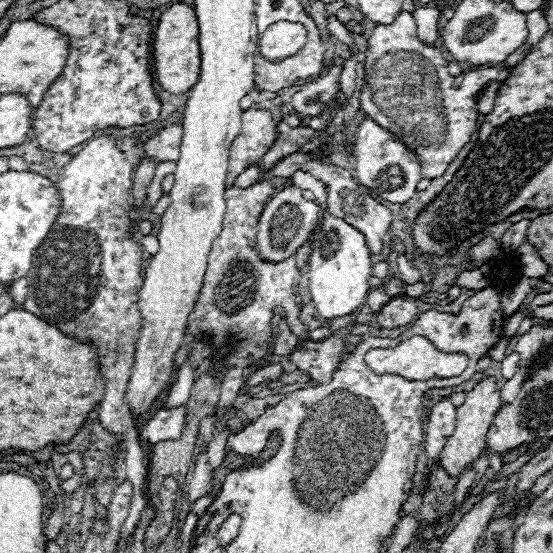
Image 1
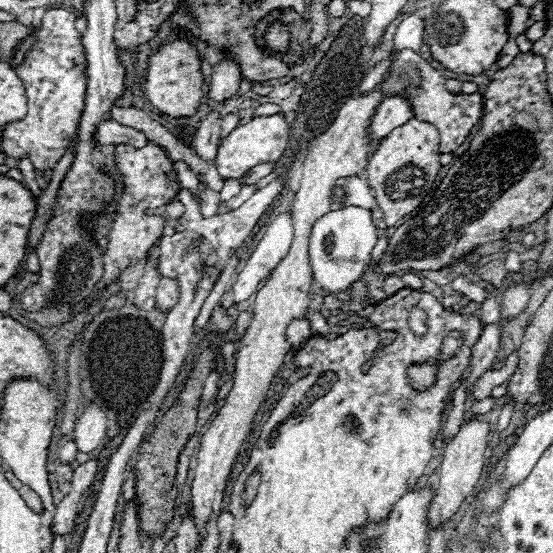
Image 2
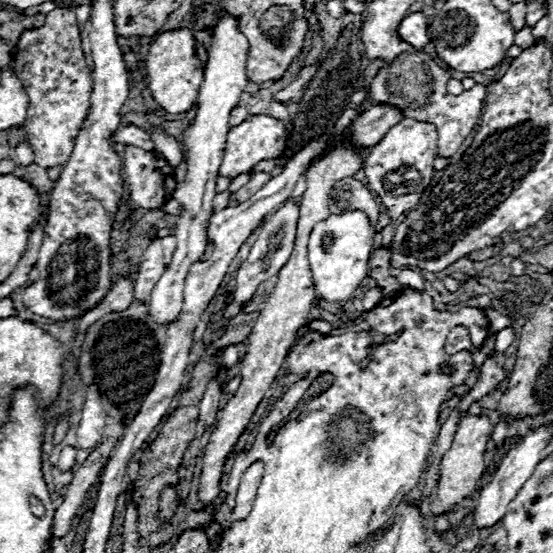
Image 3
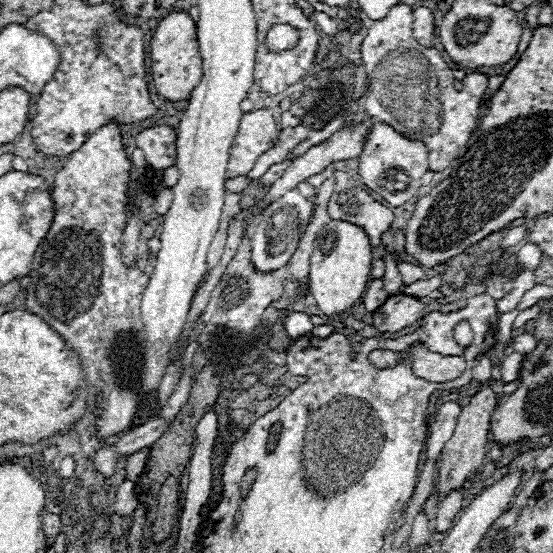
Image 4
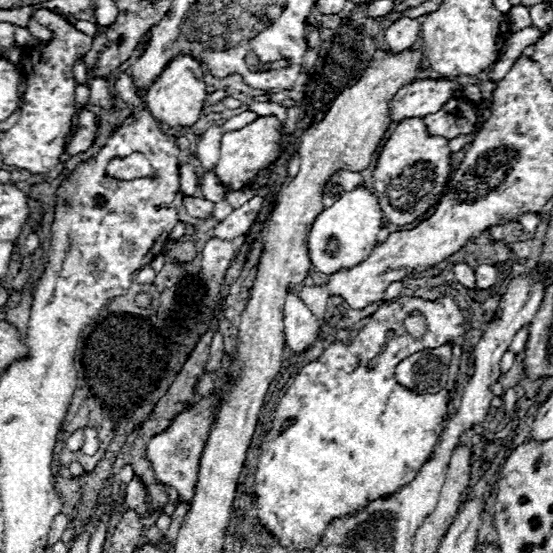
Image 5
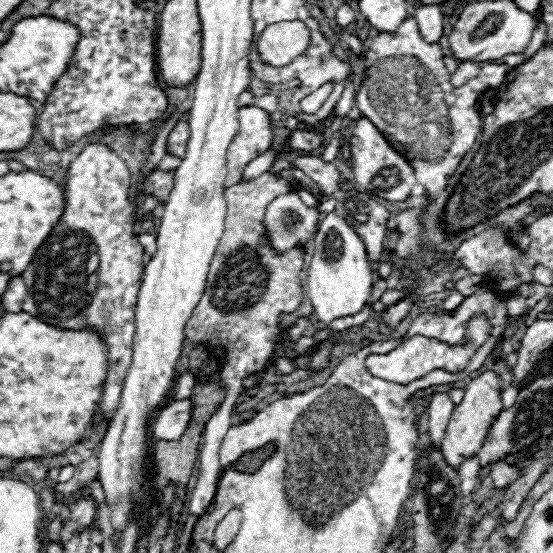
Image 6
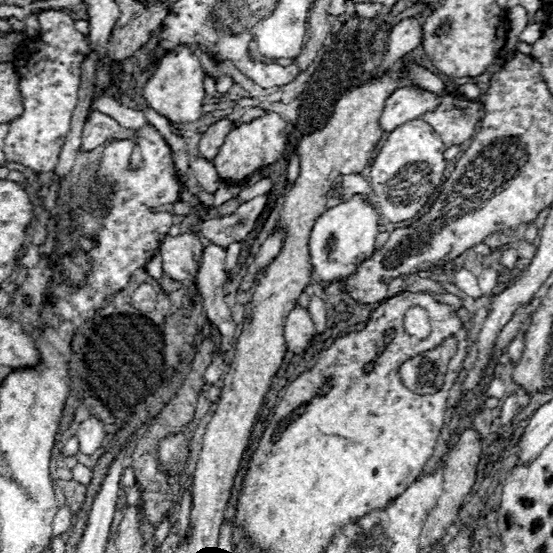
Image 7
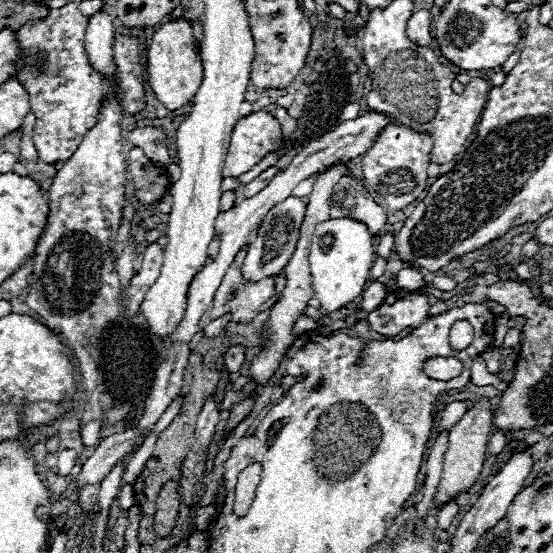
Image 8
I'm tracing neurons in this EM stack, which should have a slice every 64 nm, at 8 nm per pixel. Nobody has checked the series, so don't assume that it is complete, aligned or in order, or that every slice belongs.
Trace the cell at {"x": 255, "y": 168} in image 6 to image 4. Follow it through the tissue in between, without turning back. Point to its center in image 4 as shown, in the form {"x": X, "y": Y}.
{"x": 241, "y": 184}

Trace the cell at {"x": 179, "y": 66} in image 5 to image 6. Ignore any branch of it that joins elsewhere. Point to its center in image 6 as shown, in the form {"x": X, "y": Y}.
{"x": 179, "y": 44}

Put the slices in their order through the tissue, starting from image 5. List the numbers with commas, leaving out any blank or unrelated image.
5, 7, 2, 3, 8, 4, 1, 6

